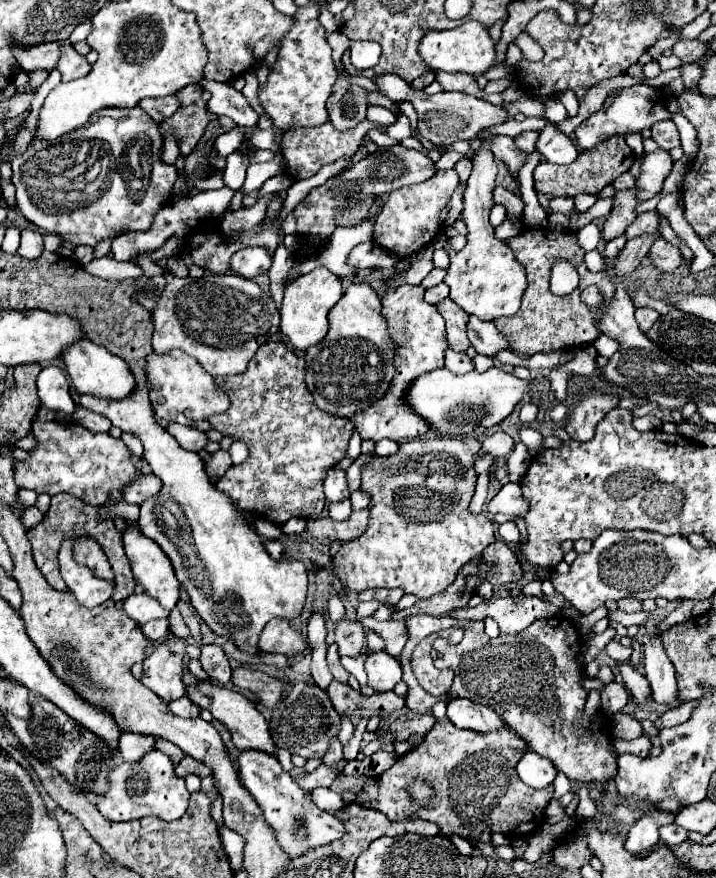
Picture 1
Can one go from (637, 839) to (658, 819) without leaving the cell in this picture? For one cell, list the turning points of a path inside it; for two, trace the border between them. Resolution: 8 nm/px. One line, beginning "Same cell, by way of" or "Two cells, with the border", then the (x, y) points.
Same cell, by way of (649, 830)

